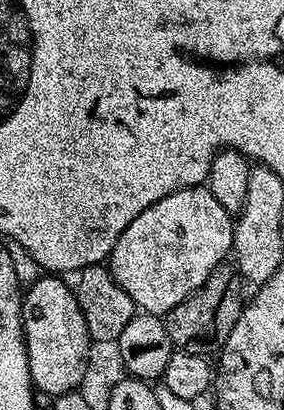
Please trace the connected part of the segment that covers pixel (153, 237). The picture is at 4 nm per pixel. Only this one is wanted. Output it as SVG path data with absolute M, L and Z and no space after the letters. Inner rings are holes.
M205 187L173 191L173 195L165 195L165 199L157 199L153 207L145 207L145 211L121 231L121 239L117 239L109 258L109 268L113 279L117 279L117 283L125 287L129 299L133 299L136 310L165 315L177 307L177 303L193 295L193 291L213 275L217 266L228 260L234 230L232 214L227 213Z

